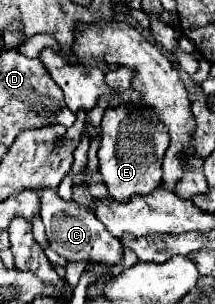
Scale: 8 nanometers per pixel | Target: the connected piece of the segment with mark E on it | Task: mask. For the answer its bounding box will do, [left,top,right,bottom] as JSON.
[98,104,168,202]

